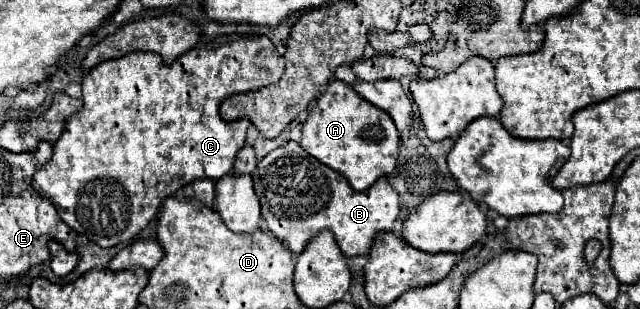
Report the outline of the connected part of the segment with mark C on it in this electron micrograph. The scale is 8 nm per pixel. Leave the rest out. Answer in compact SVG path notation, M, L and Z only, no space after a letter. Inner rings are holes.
M268 37L232 41L224 45L200 45L174 63L162 63L156 53L128 53L120 59L92 67L82 81L84 107L66 121L66 129L54 143L52 159L42 165L32 187L52 201L60 219L76 233L86 235L100 247L114 247L132 241L158 213L162 199L174 195L196 179L220 179L232 171L236 153L244 147L250 121L246 118L228 123L220 117L220 103L232 93L246 93L268 87L282 77L282 55Z

